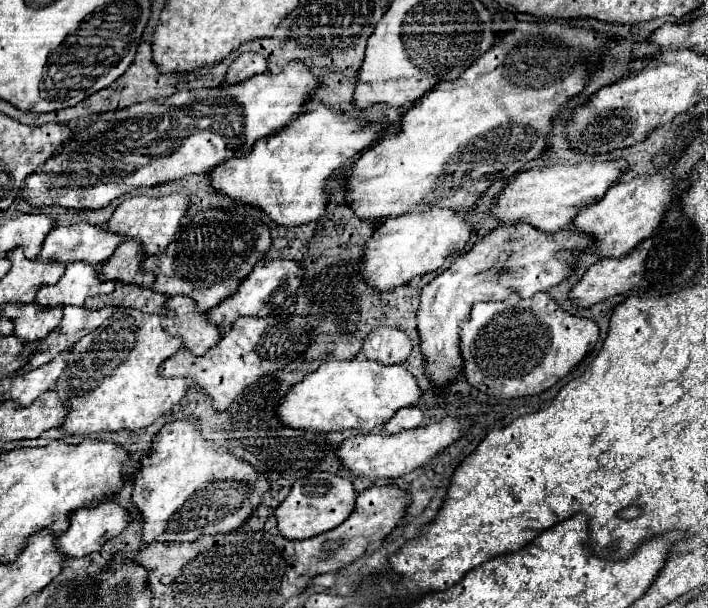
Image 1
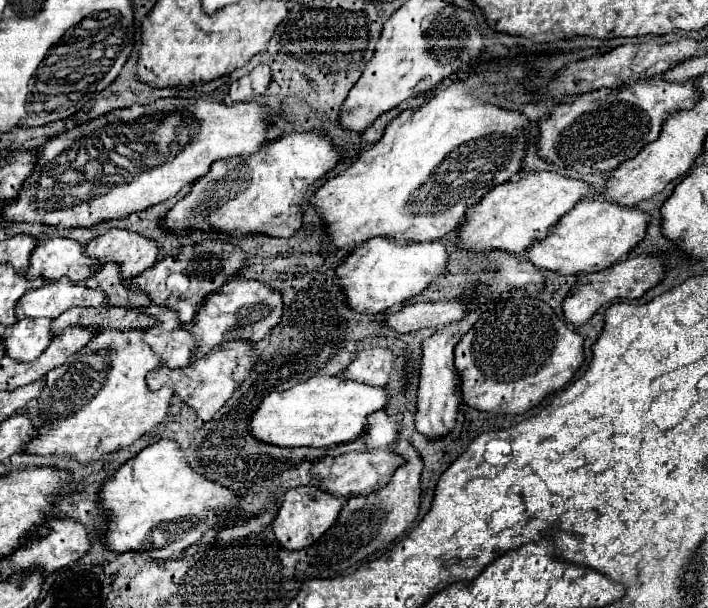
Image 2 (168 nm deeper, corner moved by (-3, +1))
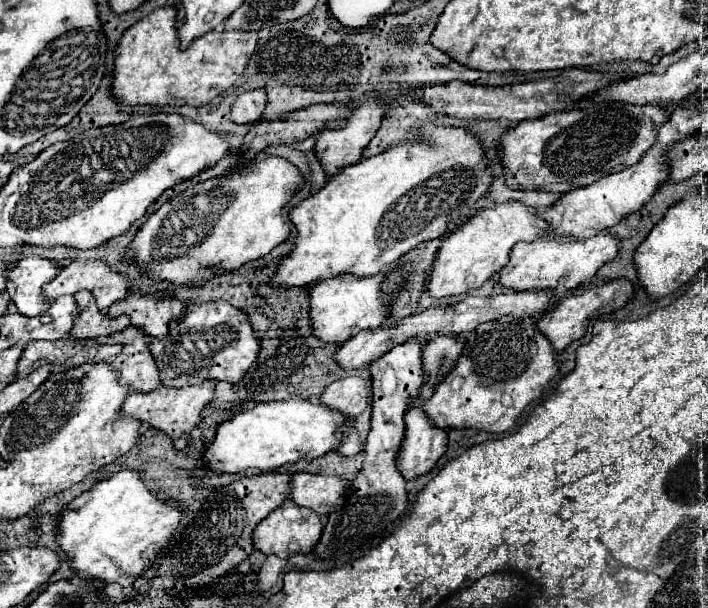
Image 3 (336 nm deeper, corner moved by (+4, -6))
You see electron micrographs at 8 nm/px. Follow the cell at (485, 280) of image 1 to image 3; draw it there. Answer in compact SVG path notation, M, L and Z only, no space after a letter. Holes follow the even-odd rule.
M419 397L407 411L407 431L397 453L397 467L407 481L429 473L447 449L447 431L429 423L421 405L423 399Z

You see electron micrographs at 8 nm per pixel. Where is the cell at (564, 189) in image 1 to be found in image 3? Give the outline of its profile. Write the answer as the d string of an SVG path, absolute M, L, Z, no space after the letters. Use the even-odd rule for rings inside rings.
M509 201L497 205L495 209L487 209L481 215L471 217L465 225L461 225L443 241L425 289L431 293L433 299L465 295L471 289L479 289L507 263L509 251L517 241L535 241L543 237L547 229L547 223L539 219L531 207L519 201Z

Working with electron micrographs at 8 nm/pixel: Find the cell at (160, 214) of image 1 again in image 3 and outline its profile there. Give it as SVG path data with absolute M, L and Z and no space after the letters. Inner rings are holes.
M73 261L67 265L47 287L43 295L49 303L55 303L61 295L75 295L81 289L93 293L97 309L105 313L113 303L129 295L127 277L113 271L109 265L99 261Z

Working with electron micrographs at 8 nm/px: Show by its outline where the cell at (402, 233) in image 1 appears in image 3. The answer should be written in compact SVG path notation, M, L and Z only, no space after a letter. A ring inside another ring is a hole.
M385 273L363 277L363 279L353 275L339 275L339 277L331 277L315 283L309 289L309 321L315 337L321 339L323 343L343 345L359 331L381 327L389 311L389 299L381 293L383 277Z

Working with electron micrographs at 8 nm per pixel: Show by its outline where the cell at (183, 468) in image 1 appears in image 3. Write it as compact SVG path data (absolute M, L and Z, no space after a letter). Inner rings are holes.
M125 469L99 481L61 511L57 545L69 557L71 569L79 579L115 583L121 575L137 577L149 569L153 559L157 559L157 551L165 549L179 519L179 507L159 501L157 495L145 487L139 471Z

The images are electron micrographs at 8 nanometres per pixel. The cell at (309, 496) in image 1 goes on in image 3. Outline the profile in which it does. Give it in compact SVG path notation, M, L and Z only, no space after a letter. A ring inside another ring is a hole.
M287 499L281 507L277 507L271 515L267 515L253 531L253 545L259 549L263 555L277 555L281 559L289 559L293 553L311 553L313 547L317 545L319 537L323 531L321 517L315 515L309 509L303 509L295 505L291 499Z

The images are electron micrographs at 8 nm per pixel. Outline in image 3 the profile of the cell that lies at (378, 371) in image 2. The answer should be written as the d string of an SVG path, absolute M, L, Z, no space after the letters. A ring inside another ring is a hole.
M345 377L331 383L319 397L319 403L333 411L343 413L347 421L355 421L355 417L365 411L367 397L369 397L367 381L363 381L361 377Z

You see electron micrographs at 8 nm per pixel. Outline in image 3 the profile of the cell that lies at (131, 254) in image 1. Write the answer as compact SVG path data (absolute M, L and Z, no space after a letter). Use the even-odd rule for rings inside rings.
M89 291L75 293L75 303L77 303L79 315L69 333L71 341L81 343L81 341L97 339L97 337L107 337L107 335L113 335L115 331L123 331L125 327L129 327L127 319L123 317L109 319L101 311L97 311L95 299L91 299Z

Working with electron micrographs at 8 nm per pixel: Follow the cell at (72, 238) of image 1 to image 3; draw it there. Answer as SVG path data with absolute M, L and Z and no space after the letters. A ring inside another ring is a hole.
M41 257L21 259L7 271L7 295L17 307L17 313L25 317L37 317L47 311L49 303L43 299L43 285L55 279L59 267Z

